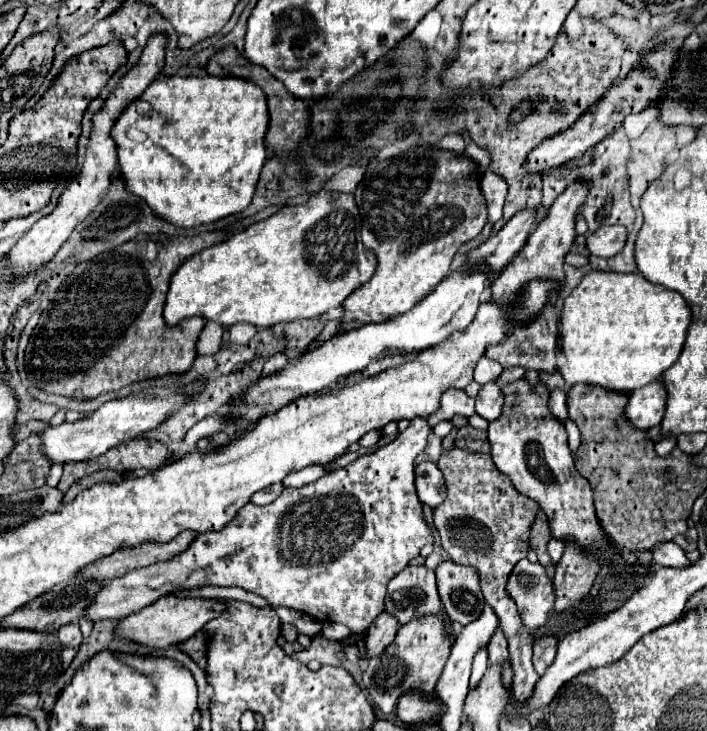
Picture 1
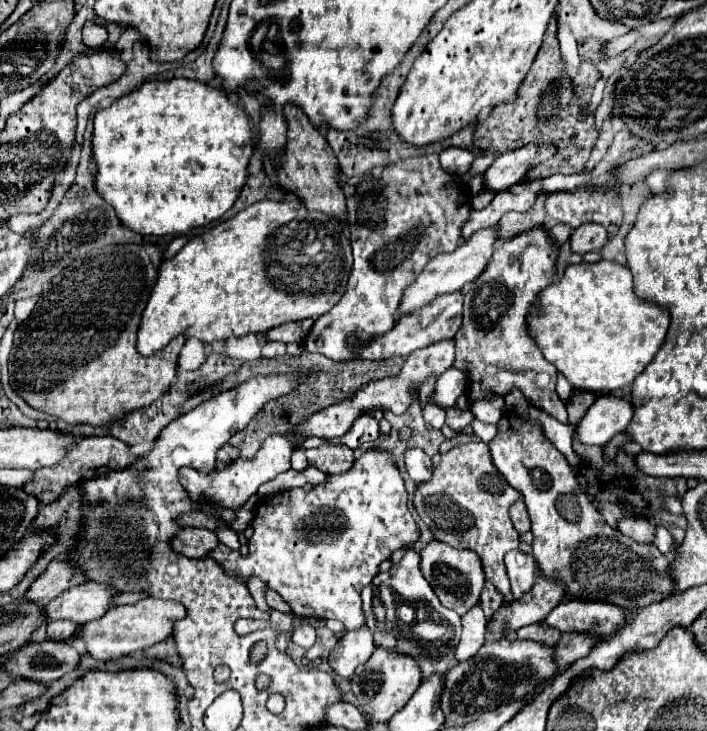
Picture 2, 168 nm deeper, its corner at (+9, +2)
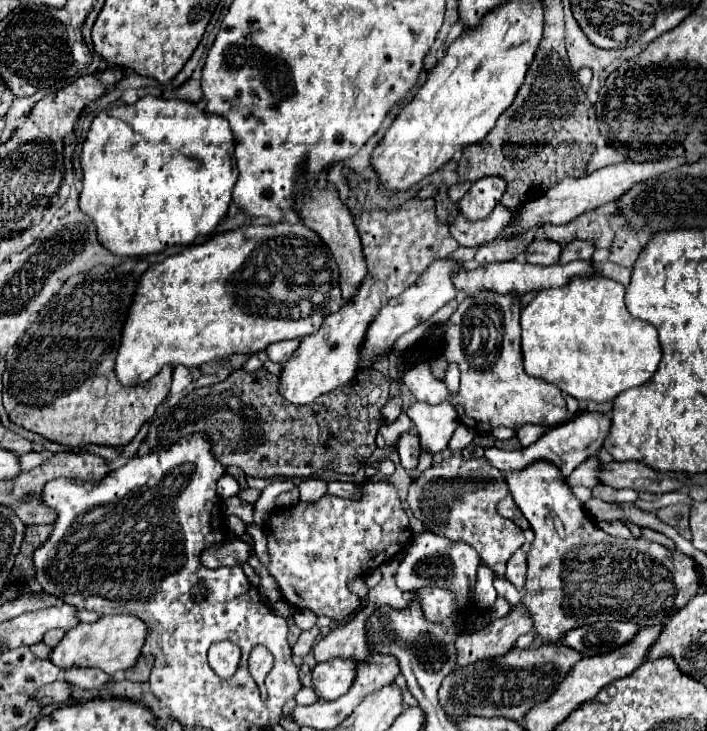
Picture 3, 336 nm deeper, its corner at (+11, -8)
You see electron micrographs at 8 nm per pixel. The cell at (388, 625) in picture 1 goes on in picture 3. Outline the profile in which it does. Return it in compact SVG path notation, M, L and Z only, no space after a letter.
M331 658L313 668L315 694L323 700L337 700L353 686L357 674L357 658Z

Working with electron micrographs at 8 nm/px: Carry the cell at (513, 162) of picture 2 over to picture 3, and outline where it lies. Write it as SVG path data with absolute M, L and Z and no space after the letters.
M485 176L485 178L473 182L471 190L461 198L461 202L459 202L461 212L469 220L481 220L481 218L489 216L489 212L499 204L505 190L507 190L507 182L503 178Z

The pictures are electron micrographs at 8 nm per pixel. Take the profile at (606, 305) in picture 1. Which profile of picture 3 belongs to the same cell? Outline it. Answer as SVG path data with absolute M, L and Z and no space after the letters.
M593 276L593 280L573 280L569 288L549 288L539 292L523 308L521 328L525 372L559 386L565 394L581 402L615 400L621 392L645 384L661 360L657 330L627 312L625 286L605 276Z

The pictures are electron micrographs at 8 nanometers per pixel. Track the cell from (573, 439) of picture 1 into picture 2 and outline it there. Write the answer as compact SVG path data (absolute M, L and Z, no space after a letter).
M541 226L495 248L487 268L463 298L463 324L455 334L453 366L467 374L469 400L477 400L479 396L505 398L511 390L521 390L535 408L567 424L565 402L555 392L557 370L537 350L525 324L529 308L537 302L537 294L553 282L555 260L557 250L551 250L547 230Z

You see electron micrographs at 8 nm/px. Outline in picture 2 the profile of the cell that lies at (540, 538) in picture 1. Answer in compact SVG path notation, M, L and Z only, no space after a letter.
M519 498L517 502L511 504L511 508L509 508L509 516L511 516L511 520L513 520L513 526L515 526L521 534L527 532L527 530L531 528L529 514L527 514L527 508L525 508L525 504L523 504L521 498Z

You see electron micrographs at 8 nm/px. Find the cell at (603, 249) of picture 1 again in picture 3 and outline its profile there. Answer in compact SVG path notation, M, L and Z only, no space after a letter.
M573 240L573 244L567 244L561 252L559 262L567 264L573 260L591 260L595 252L595 244L589 244L589 240Z

